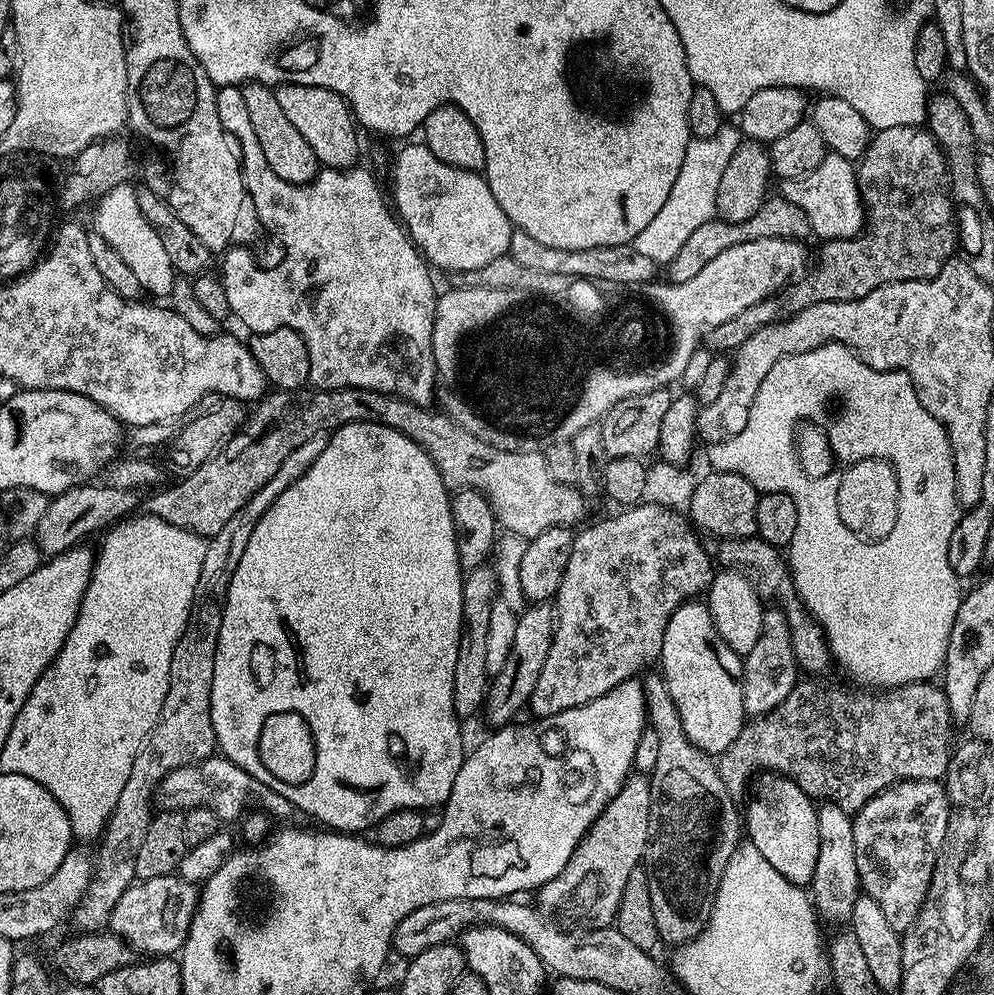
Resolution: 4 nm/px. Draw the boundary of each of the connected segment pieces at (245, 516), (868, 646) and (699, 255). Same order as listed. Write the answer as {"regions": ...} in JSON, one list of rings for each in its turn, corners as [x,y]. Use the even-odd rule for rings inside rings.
{"regions":[[[[323,432],[310,442],[302,442],[298,450],[278,466],[278,474],[234,514],[218,530],[218,534],[207,541],[206,558],[202,562],[202,574],[198,574],[198,586],[194,590],[194,602],[188,615],[188,624],[184,628],[182,638],[174,646],[174,654],[170,658],[170,686],[164,699],[156,726],[152,729],[144,747],[134,758],[134,766],[130,768],[130,778],[126,778],[126,786],[122,786],[122,794],[118,798],[116,808],[112,811],[107,825],[99,837],[100,849],[94,852],[92,880],[88,890],[80,899],[80,905],[74,913],[74,924],[85,933],[92,934],[103,929],[109,923],[115,904],[122,894],[137,879],[135,864],[138,852],[142,848],[143,838],[153,817],[154,797],[160,784],[174,770],[200,764],[217,751],[216,735],[212,725],[212,687],[214,686],[214,658],[218,646],[218,634],[222,630],[222,614],[224,613],[224,593],[228,590],[228,579],[234,574],[238,562],[242,562],[242,554],[246,554],[246,546],[254,534],[254,526],[270,510],[272,503],[284,493],[326,450],[329,433]]],[[[817,346],[814,350],[809,352],[803,352],[800,356],[784,356],[780,359],[775,366],[771,368],[766,374],[766,378],[761,382],[758,394],[754,398],[752,403],[752,410],[748,414],[748,421],[746,426],[742,430],[742,434],[731,437],[727,442],[711,445],[710,451],[712,451],[712,465],[711,467],[716,470],[727,470],[744,476],[747,480],[756,487],[757,492],[785,492],[790,494],[790,498],[794,498],[794,506],[800,508],[800,525],[798,530],[794,530],[794,538],[790,545],[790,567],[792,570],[792,581],[796,583],[798,589],[798,595],[800,601],[807,607],[808,611],[813,613],[816,617],[816,623],[820,625],[824,630],[825,636],[828,638],[830,645],[830,651],[840,664],[844,668],[848,668],[848,672],[852,676],[864,676],[868,682],[876,682],[878,684],[884,684],[880,686],[899,686],[902,684],[915,684],[921,678],[932,678],[932,675],[937,675],[938,670],[943,669],[944,666],[944,645],[948,643],[950,638],[950,630],[952,629],[952,613],[954,611],[954,599],[952,600],[952,583],[954,583],[954,577],[952,574],[952,567],[948,561],[946,550],[950,546],[950,538],[952,537],[952,530],[958,520],[957,501],[954,499],[954,473],[952,471],[952,447],[948,441],[948,437],[944,435],[944,429],[939,427],[935,420],[929,417],[928,411],[924,409],[918,402],[918,398],[912,391],[912,384],[907,380],[903,371],[893,370],[890,372],[874,372],[870,366],[866,366],[856,357],[855,352],[851,352],[849,348],[843,346]],[[863,460],[881,460],[884,464],[889,464],[892,467],[892,476],[884,476],[880,480],[880,476],[876,472],[872,472],[869,476],[863,476],[860,472],[848,472],[851,468],[859,466]],[[840,488],[844,492],[852,492],[857,488],[858,491],[864,492],[864,496],[868,500],[876,500],[881,496],[884,499],[884,505],[881,506],[880,512],[884,515],[884,520],[888,524],[880,524],[879,516],[880,512],[876,508],[868,508],[864,512],[864,516],[868,519],[868,524],[872,527],[872,532],[856,532],[856,528],[852,524],[848,524],[847,516],[848,512],[844,508],[840,508]]],[[[783,198],[772,199],[765,199],[758,214],[750,214],[750,218],[746,218],[746,222],[731,224],[719,218],[713,218],[710,222],[702,222],[702,226],[698,226],[698,230],[694,230],[694,234],[690,234],[690,238],[683,244],[682,250],[678,250],[678,254],[674,254],[672,261],[666,265],[667,279],[673,284],[690,282],[690,278],[694,278],[694,274],[698,274],[698,270],[702,270],[702,266],[706,266],[706,262],[718,258],[718,254],[722,254],[722,250],[726,250],[730,246],[738,246],[742,242],[754,242],[758,238],[794,240],[804,238],[804,235],[807,237],[810,229],[804,211]]]]}

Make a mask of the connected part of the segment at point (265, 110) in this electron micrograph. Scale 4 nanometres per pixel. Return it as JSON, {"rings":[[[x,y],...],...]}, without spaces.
{"rings":[[[249,82],[243,85],[242,99],[246,102],[246,114],[250,114],[250,123],[254,126],[254,134],[258,134],[258,146],[262,146],[262,154],[266,154],[266,162],[274,174],[282,182],[291,184],[310,184],[322,171],[320,159],[310,150],[310,142],[298,134],[298,126],[286,118],[282,106],[278,106],[275,91],[269,85]]]}

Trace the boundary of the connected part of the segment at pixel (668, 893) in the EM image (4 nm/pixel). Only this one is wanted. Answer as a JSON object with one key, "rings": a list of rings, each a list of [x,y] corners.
{"rings":[[[698,750],[696,754],[680,756],[684,770],[690,776],[692,788],[684,788],[684,792],[674,792],[672,806],[668,812],[660,812],[660,816],[652,816],[648,847],[642,857],[643,867],[647,869],[650,902],[653,904],[654,922],[660,931],[660,940],[664,944],[679,946],[695,940],[709,923],[712,915],[712,904],[716,901],[716,893],[720,891],[720,879],[728,868],[730,858],[741,847],[742,818],[736,814],[736,806],[732,802],[733,793],[728,785],[722,782],[719,767],[709,753]]]}

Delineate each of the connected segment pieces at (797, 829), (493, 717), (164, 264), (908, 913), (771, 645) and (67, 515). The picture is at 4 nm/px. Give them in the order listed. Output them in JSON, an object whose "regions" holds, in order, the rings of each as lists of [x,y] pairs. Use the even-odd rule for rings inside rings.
{"regions":[[[[775,772],[757,775],[755,784],[756,801],[748,808],[748,818],[746,814],[746,836],[752,839],[751,847],[762,854],[786,882],[811,885],[820,849],[817,805],[793,780],[777,776]]],[[[536,602],[525,607],[516,617],[514,630],[514,646],[510,646],[510,655],[506,658],[506,666],[491,677],[488,685],[488,698],[482,709],[488,715],[492,726],[508,726],[520,711],[532,699],[532,691],[538,682],[538,674],[546,662],[546,654],[550,654],[552,629],[554,627],[554,608],[548,602]]],[[[127,183],[101,196],[95,205],[97,208],[94,232],[95,235],[106,238],[110,247],[122,256],[126,266],[134,270],[134,275],[138,277],[138,282],[142,282],[147,293],[153,292],[156,296],[168,298],[178,273],[170,262],[170,254],[166,254],[166,246],[162,246],[162,238],[158,238],[154,226],[150,226],[150,222],[142,214],[136,193],[137,189]]],[[[901,780],[899,784],[891,784],[884,792],[879,792],[874,798],[870,798],[870,802],[866,802],[866,806],[862,806],[862,810],[855,813],[852,829],[854,830],[854,854],[858,862],[858,874],[860,875],[860,886],[863,895],[869,896],[878,902],[882,913],[886,916],[886,920],[890,926],[898,933],[903,934],[913,927],[912,924],[916,920],[916,915],[920,912],[920,907],[926,904],[928,900],[928,886],[932,882],[932,873],[938,867],[936,861],[936,851],[944,844],[944,839],[948,836],[948,812],[950,813],[950,805],[948,796],[944,793],[944,786],[938,780]]],[[[765,607],[762,634],[758,638],[758,642],[754,642],[754,650],[750,650],[747,656],[743,657],[743,668],[744,676],[739,677],[739,682],[742,686],[742,706],[745,717],[764,716],[770,710],[774,710],[774,706],[778,706],[778,702],[783,702],[786,694],[790,694],[790,690],[794,690],[794,686],[798,682],[798,665],[792,649],[790,626],[788,619],[784,616],[783,608]]],[[[103,482],[77,484],[76,487],[68,488],[65,492],[53,495],[49,499],[46,514],[42,514],[42,519],[38,522],[34,533],[36,544],[45,557],[61,556],[81,542],[87,541],[84,539],[91,532],[104,527],[107,529],[123,521],[129,514],[135,513],[136,500],[138,500],[137,493],[114,490]]]]}

